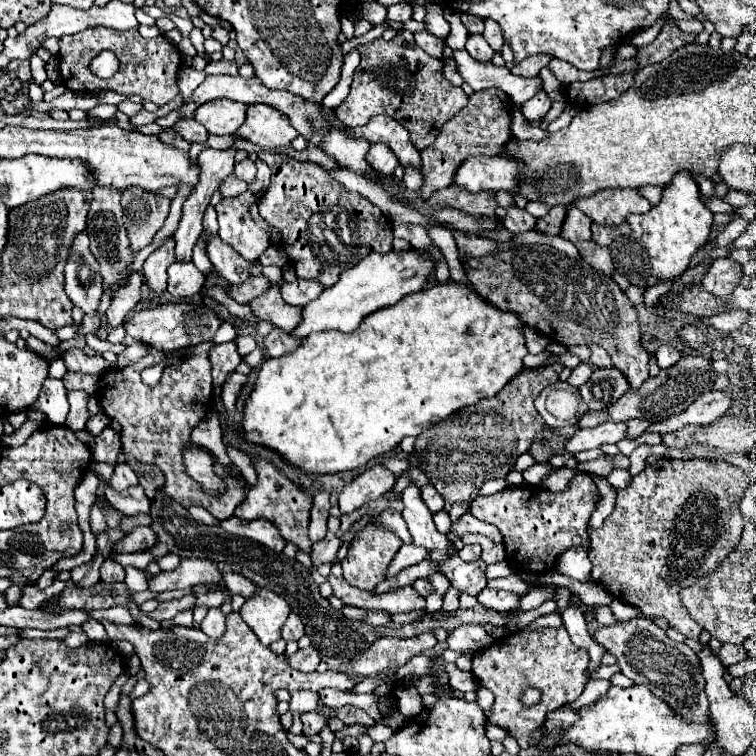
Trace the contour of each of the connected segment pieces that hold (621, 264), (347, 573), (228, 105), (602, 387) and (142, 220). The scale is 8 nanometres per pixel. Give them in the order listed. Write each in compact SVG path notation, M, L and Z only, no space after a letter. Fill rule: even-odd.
M680 170L680 174L676 174L672 178L670 184L664 186L662 190L662 198L660 198L660 204L654 206L650 212L646 214L630 214L626 218L626 222L630 224L632 228L632 234L628 236L630 242L634 242L636 246L610 246L610 252L612 252L612 262L614 262L614 268L626 276L634 286L654 286L656 282L660 280L670 280L678 274L682 274L692 258L692 254L706 244L708 236L710 236L710 228L712 228L712 212L700 202L700 192L698 192L698 186L694 182L694 178L690 176L688 170Z
M368 524L364 530L356 532L354 540L348 546L348 556L342 560L344 578L360 590L374 590L386 578L388 564L394 560L394 554L398 554L400 546L402 540L392 530L382 528L380 524Z
M218 98L208 104L202 104L196 110L194 118L202 126L206 126L210 134L234 134L246 118L246 108L248 106L242 102Z
M610 366L606 370L594 368L590 380L578 390L590 410L604 410L606 406L618 402L630 390L630 384L618 368Z
M134 186L122 192L122 210L126 218L126 234L130 238L130 250L140 252L162 228L170 210L170 200Z

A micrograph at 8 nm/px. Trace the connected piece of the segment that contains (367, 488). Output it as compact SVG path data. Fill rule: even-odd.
M372 466L358 478L354 478L350 484L344 486L344 490L338 496L340 512L350 514L358 508L362 508L366 502L372 502L380 498L384 492L388 492L396 482L396 476L386 466Z

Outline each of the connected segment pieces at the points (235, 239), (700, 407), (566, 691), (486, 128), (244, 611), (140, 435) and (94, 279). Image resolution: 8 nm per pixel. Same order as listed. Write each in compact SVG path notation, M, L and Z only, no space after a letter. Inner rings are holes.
M224 198L216 212L218 236L246 260L258 260L268 248L268 236L254 224L248 208L238 198Z
M708 392L704 396L700 396L686 412L676 414L668 420L650 424L648 430L650 432L658 432L658 434L666 434L666 432L674 432L674 430L682 430L686 424L702 424L706 426L708 422L714 422L718 416L724 416L728 410L732 408L732 398L726 392Z
M564 626L540 628L536 632L510 634L476 652L472 658L472 674L496 698L490 722L496 726L504 726L508 734L518 740L520 748L528 748L530 734L542 726L546 714L574 702L582 694L588 682L588 658L590 656L586 654L586 650L580 650L570 642L568 630ZM528 688L538 688L542 692L540 702L534 706L524 706L520 700L522 692Z
M498 88L472 92L468 96L468 104L442 126L442 130L440 130L438 138L434 140L434 144L420 152L420 158L422 158L420 174L424 178L424 184L418 190L420 198L430 200L430 196L436 190L450 186L454 182L456 168L466 158L478 156L478 154L486 154L486 156L498 154L500 146L504 146L512 138L510 116L508 116L510 110L512 110L512 104L510 104L508 94L504 94Z
M258 588L256 594L252 594L250 600L244 602L240 608L242 620L254 630L258 640L264 646L270 646L272 642L280 640L280 630L290 614L290 606L284 602L284 598L278 598L272 590Z
M202 342L198 346L192 346L188 356L164 368L162 380L156 386L148 386L140 380L140 372L148 366L158 364L162 358L160 350L150 348L150 354L144 356L140 362L106 372L98 382L96 396L102 404L102 410L112 420L118 420L120 424L122 452L134 456L140 462L156 464L166 476L164 488L168 496L172 496L184 508L202 506L214 518L226 520L234 514L234 508L246 498L246 490L244 490L248 486L246 480L242 476L230 476L226 468L222 468L216 462L214 464L216 474L226 480L228 490L224 496L208 496L184 472L184 464L182 464L182 450L190 442L192 426L196 426L206 416L206 412L212 408L212 376L210 376L210 360L208 360L208 352L212 346L214 346L212 342Z
M86 232L78 234L66 264L66 294L84 314L96 316L104 286L100 266L88 250Z

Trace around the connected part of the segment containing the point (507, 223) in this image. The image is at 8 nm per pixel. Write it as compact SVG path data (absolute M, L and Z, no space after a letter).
M510 208L506 218L502 220L504 222L504 228L512 234L520 234L520 232L528 232L528 230L534 230L536 226L536 218L530 216L526 210L520 210L520 208Z

